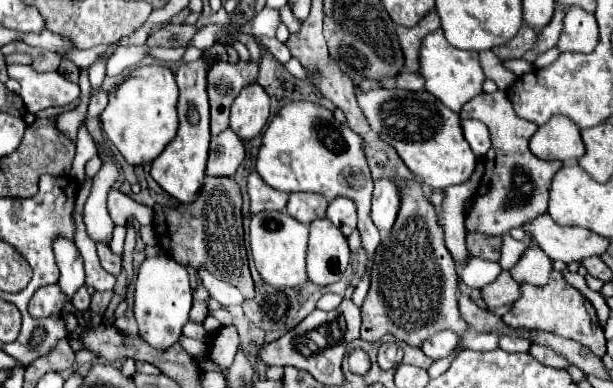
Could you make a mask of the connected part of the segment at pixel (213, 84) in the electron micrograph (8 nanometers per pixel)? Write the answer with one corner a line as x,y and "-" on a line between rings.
215,60
207,70
207,94
211,104
211,134
223,132
229,128
229,108
235,96
241,92
243,86
255,82
257,78
257,64
251,62
225,62

